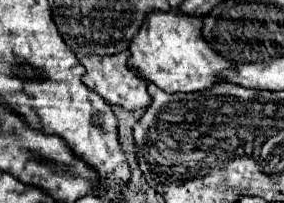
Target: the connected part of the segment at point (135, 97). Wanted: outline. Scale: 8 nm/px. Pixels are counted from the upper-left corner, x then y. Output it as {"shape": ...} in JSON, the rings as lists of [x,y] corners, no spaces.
{"shape":[[[121,51],[117,55],[105,55],[105,57],[97,57],[97,55],[83,55],[79,59],[79,63],[87,69],[87,73],[83,75],[83,83],[95,91],[97,95],[101,95],[109,105],[119,105],[125,111],[135,111],[135,109],[145,109],[151,103],[151,97],[147,93],[147,83],[143,79],[139,79],[129,67],[127,67],[127,59],[129,59],[129,51]]]}

